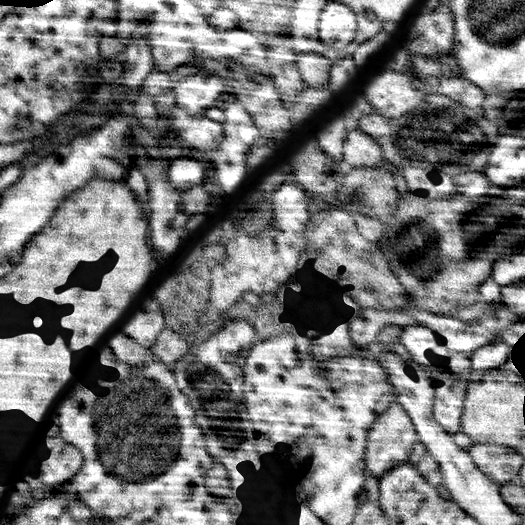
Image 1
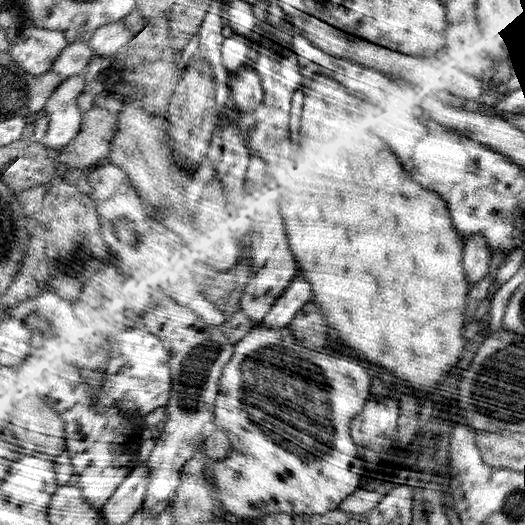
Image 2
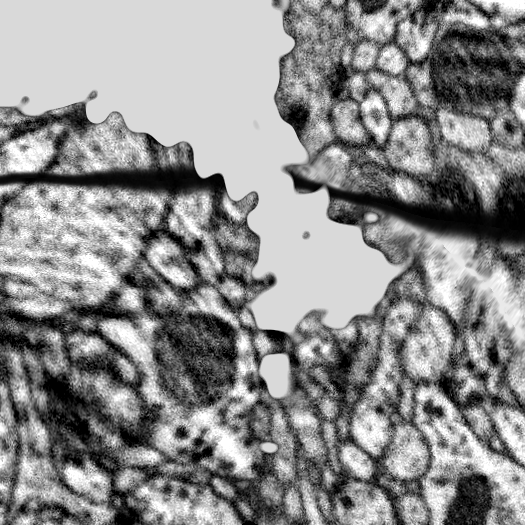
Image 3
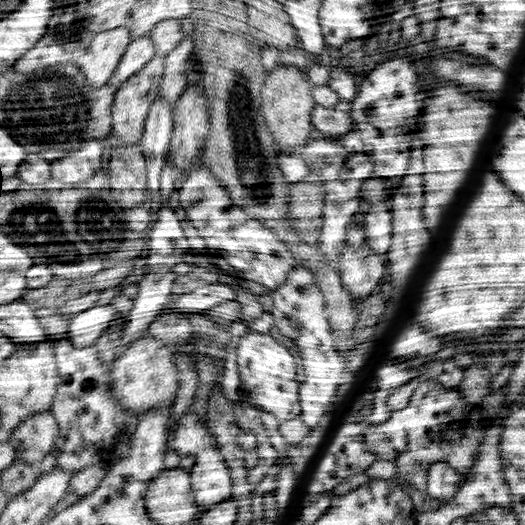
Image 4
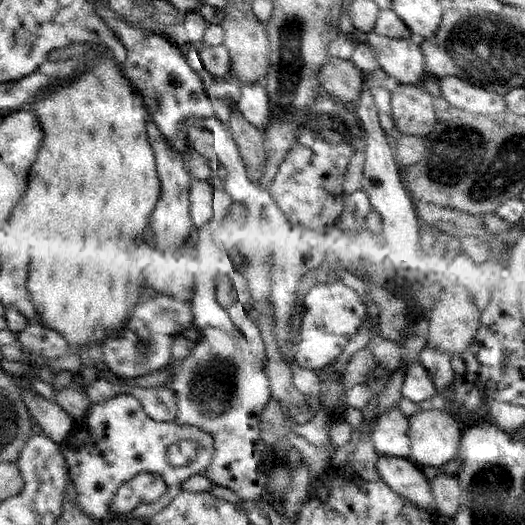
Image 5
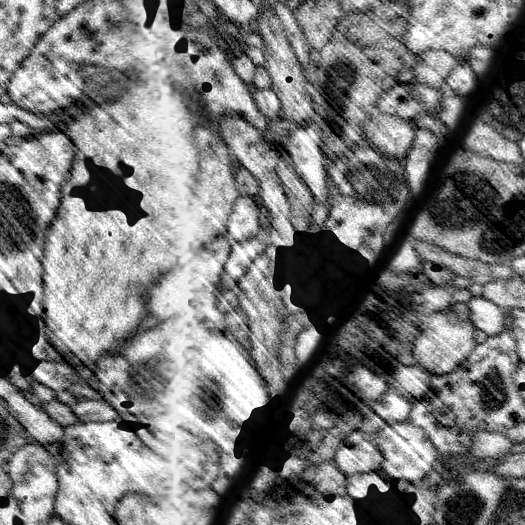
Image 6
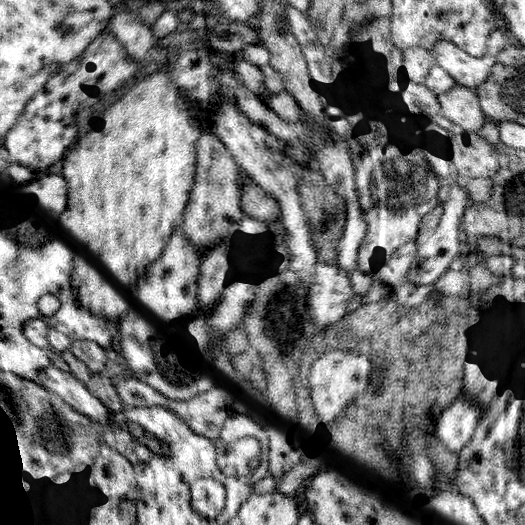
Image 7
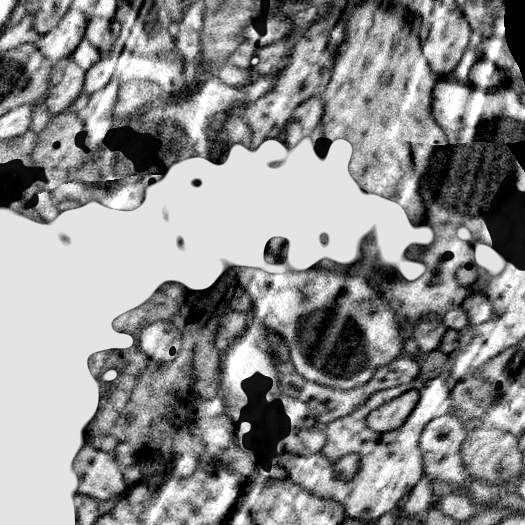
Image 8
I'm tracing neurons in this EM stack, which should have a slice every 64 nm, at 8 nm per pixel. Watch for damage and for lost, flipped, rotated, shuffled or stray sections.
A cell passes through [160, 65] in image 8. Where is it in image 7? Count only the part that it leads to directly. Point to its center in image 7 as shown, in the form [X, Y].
[412, 99]

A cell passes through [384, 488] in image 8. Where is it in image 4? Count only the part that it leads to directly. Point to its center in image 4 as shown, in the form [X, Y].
[433, 425]

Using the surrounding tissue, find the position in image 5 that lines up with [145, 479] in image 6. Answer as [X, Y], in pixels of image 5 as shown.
[146, 452]

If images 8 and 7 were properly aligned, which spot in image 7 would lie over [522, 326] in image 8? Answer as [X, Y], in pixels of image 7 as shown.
[5, 360]

